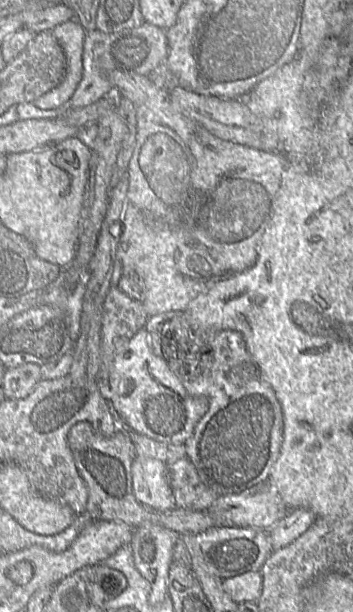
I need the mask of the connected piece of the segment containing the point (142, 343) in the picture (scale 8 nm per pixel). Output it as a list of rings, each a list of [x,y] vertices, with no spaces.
[[[141,329],[133,336],[115,357],[109,376],[109,386],[111,390],[110,407],[116,418],[118,415],[125,425],[137,433],[173,445],[184,445],[209,407],[205,397],[190,396],[180,377],[169,369],[163,359],[152,352],[150,337],[145,329]]]

